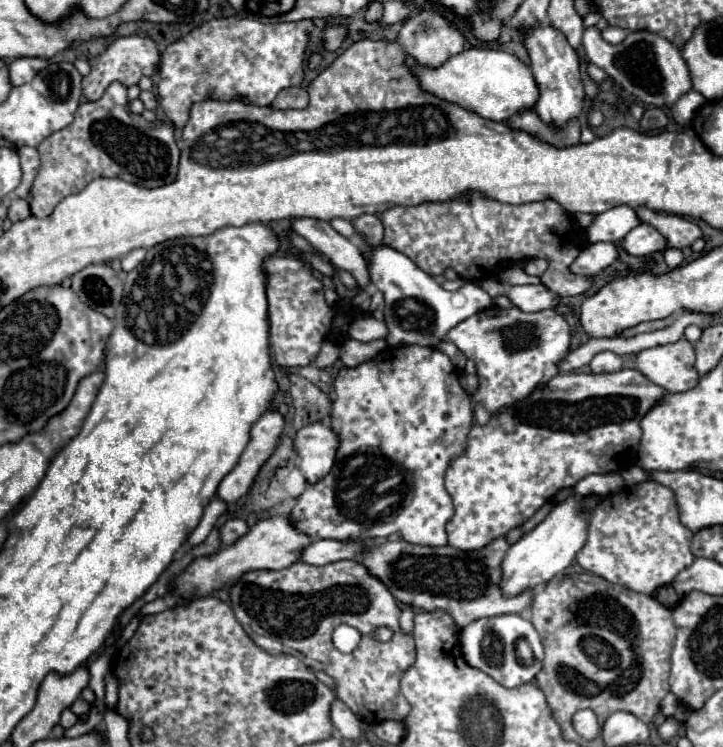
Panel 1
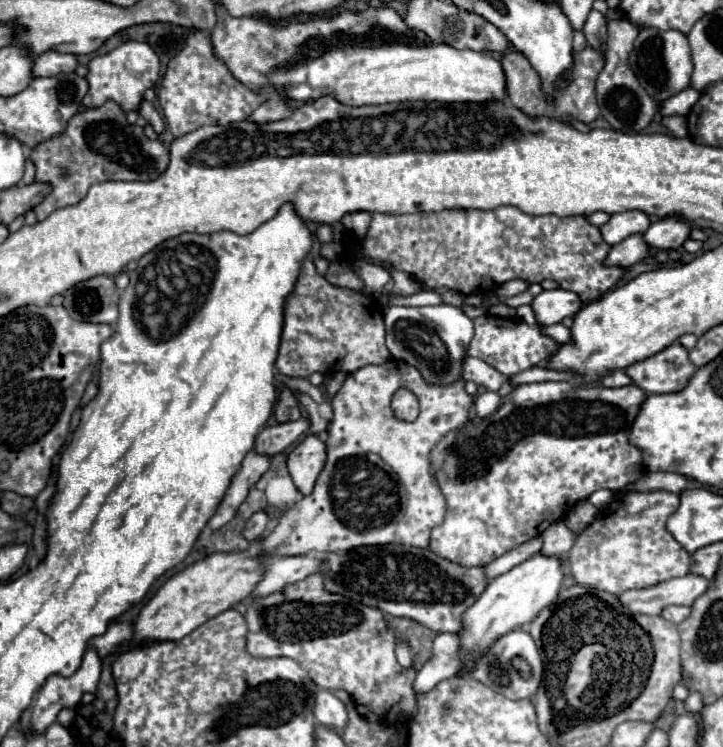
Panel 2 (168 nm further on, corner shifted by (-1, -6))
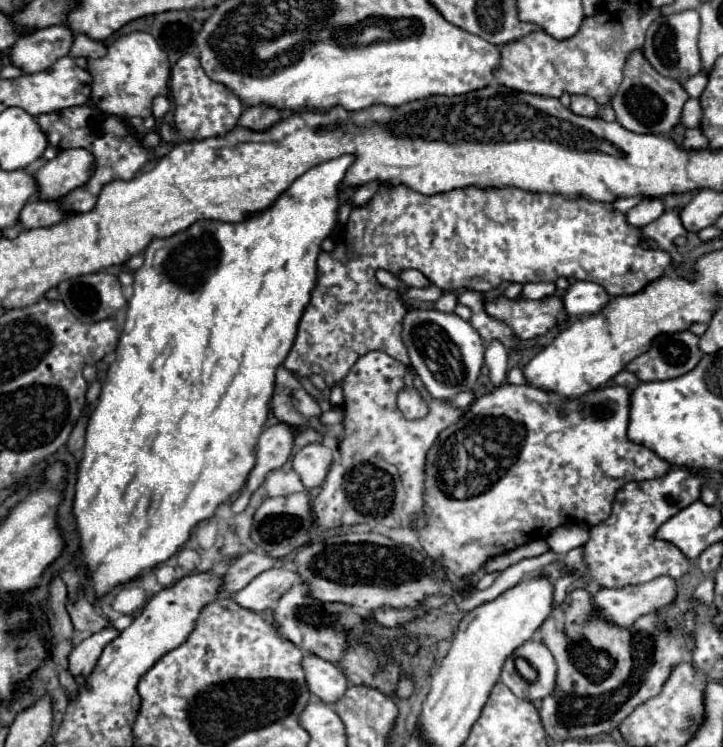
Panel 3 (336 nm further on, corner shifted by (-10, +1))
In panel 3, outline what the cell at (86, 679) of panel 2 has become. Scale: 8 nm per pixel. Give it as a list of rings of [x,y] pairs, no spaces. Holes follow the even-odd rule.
[[[107,626],[101,632],[89,636],[87,640],[83,640],[79,646],[75,646],[71,656],[69,656],[71,674],[73,676],[79,676],[79,674],[89,676],[93,672],[103,648],[117,636],[119,636],[119,630],[113,628],[113,626]]]

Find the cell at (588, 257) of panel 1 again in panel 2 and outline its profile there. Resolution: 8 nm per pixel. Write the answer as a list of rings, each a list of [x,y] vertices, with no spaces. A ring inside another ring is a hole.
[[[632,235],[630,239],[624,239],[622,243],[616,243],[610,247],[604,259],[604,265],[606,267],[630,267],[642,261],[646,255],[648,255],[648,247],[642,235]]]

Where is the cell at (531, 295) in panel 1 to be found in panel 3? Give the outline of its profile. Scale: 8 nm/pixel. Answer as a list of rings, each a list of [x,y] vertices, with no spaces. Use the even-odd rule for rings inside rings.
[[[575,282],[567,288],[567,294],[563,296],[565,310],[571,318],[599,314],[609,300],[611,296],[605,292],[605,288],[595,282]]]

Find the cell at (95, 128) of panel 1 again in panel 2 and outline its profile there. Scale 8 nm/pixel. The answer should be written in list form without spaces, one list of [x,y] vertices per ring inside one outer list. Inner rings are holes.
[[[106,101],[102,107],[76,113],[66,131],[30,151],[36,165],[36,183],[48,183],[50,193],[34,207],[38,221],[44,221],[52,211],[78,203],[90,185],[100,181],[154,181],[170,165],[170,153],[160,139],[140,137],[142,129],[130,125],[122,107]]]

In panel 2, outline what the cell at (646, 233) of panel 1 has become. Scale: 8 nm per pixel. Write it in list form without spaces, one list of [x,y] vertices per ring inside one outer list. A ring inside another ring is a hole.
[[[668,217],[650,225],[644,241],[650,249],[678,249],[690,235],[690,225],[682,219]]]

